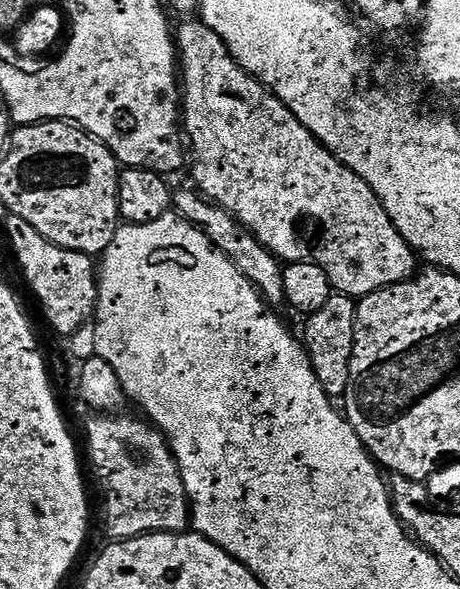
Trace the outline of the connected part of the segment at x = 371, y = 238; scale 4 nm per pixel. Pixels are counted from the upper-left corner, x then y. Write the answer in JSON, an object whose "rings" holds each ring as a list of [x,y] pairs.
{"rings":[[[201,21],[180,23],[183,24],[179,29],[177,27],[177,63],[181,68],[181,127],[189,140],[190,154],[191,151],[195,154],[195,164],[191,167],[191,175],[195,178],[194,186],[199,194],[204,199],[209,199],[217,206],[225,208],[231,216],[239,220],[240,225],[246,231],[253,233],[253,237],[257,237],[257,241],[261,241],[261,245],[265,245],[265,249],[269,249],[274,253],[275,258],[284,264],[308,261],[316,263],[328,274],[332,288],[340,295],[362,297],[374,291],[392,287],[394,283],[404,283],[405,280],[412,278],[417,271],[415,268],[417,252],[407,242],[407,238],[395,228],[389,213],[385,213],[377,193],[373,193],[373,189],[369,189],[369,185],[365,185],[365,181],[361,181],[361,177],[357,177],[353,169],[349,169],[336,155],[329,153],[329,149],[325,149],[323,144],[313,137],[313,133],[309,133],[309,129],[305,129],[305,125],[297,121],[294,113],[265,84],[254,79],[252,75],[248,75],[247,70],[231,56],[223,39],[217,37],[217,33],[213,33],[213,29],[209,29]]]}

